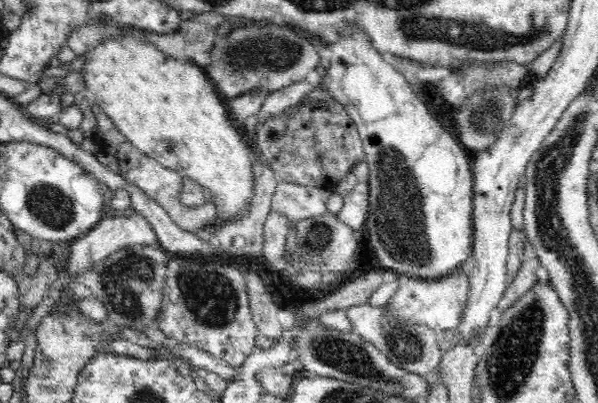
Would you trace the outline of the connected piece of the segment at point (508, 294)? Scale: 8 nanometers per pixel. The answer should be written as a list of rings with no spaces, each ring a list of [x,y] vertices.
[[[527,239],[524,241],[524,256],[525,260],[522,261],[516,277],[509,282],[504,297],[498,303],[498,309],[501,309],[501,311],[512,307],[525,293],[528,293],[529,289],[532,289],[534,283],[539,281],[535,270],[539,258],[533,249],[533,245]]]

